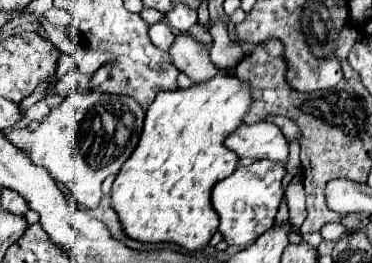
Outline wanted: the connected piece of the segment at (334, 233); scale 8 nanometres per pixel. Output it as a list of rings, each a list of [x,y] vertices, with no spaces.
[[[328,223],[320,229],[320,235],[326,239],[326,241],[338,241],[342,235],[346,233],[346,227],[342,223]]]

